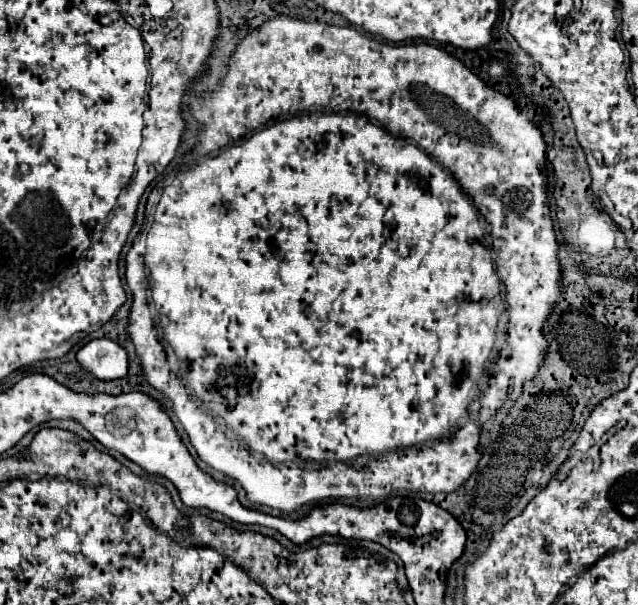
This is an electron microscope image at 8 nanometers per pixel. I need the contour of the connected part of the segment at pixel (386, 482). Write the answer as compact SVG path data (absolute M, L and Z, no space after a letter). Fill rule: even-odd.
M285 16L271 18L263 28L259 28L259 30L253 32L253 34L249 34L249 36L237 46L237 52L233 54L229 72L227 72L225 80L221 82L221 90L217 90L217 92L213 92L213 94L205 94L203 98L191 98L191 112L193 112L193 116L195 116L199 122L203 122L203 126L205 126L205 130L203 130L201 136L199 136L199 146L197 146L197 150L195 150L197 156L205 156L205 158L201 158L201 162L195 164L195 166L191 166L189 170L181 172L175 180L162 189L162 196L159 204L156 205L155 211L149 211L152 215L154 213L153 217L150 217L152 216L151 214L146 216L146 219L155 219L155 222L142 230L141 234L135 238L135 242L133 242L133 246L131 246L129 254L127 254L127 284L129 284L129 288L131 288L133 296L135 296L135 298L133 298L133 308L131 308L129 328L127 328L127 330L129 330L131 342L135 344L137 354L141 356L141 366L143 366L143 372L145 372L147 382L149 382L153 388L161 390L165 396L169 396L169 398L173 400L175 414L177 414L177 418L181 420L181 424L185 426L185 430L187 430L187 434L189 434L189 440L191 440L193 448L197 450L199 458L225 476L235 478L235 480L245 488L247 498L249 498L251 502L265 504L265 506L271 506L271 508L277 508L277 510L283 510L283 512L293 512L293 510L301 508L303 504L309 504L309 502L315 502L315 500L325 500L325 498L373 498L373 500L379 500L379 498L385 498L391 490L393 490L393 492L397 492L397 490L413 490L413 492L429 492L429 494L437 494L437 492L455 492L455 490L471 476L471 472L475 470L477 458L481 458L481 448L489 446L489 442L493 442L493 438L497 438L497 430L499 430L499 426L501 426L501 418L505 418L509 406L513 406L513 402L521 396L521 386L523 386L523 382L527 382L529 378L533 378L533 374L537 374L537 370L541 368L541 362L543 362L543 356L545 356L545 346L547 346L547 342L545 342L545 338L543 338L543 334L541 334L541 326L543 326L545 318L551 314L553 306L557 304L557 296L561 296L561 278L559 278L561 272L559 272L559 266L557 266L557 240L555 240L555 230L553 230L553 222L551 222L551 216L549 216L549 204L547 204L547 170L545 170L545 162L547 162L547 160L545 160L545 140L543 140L541 132L533 126L531 116L529 116L527 112L521 112L521 110L517 108L517 104L515 104L511 98L503 96L501 92L497 92L497 90L489 88L485 82L481 82L469 68L465 68L457 58L449 56L445 50L441 50L437 45L421 43L398 44L398 46L395 46L395 44L385 44L385 42L379 42L379 40L375 40L375 38L369 38L369 36L359 32L359 29L355 26L331 26L331 24L321 24L321 22L301 22L301 20L293 20L293 18L285 18ZM305 110L307 110L307 112L315 112L315 114L305 114L305 116L297 116L297 118L291 118L291 120L285 120L285 122L275 122L273 126L267 126L265 130L255 132L249 140L245 140L245 142L241 142L241 144L237 144L237 146L231 146L231 144L235 144L241 136L245 136L247 132L255 130L255 128L259 128L259 126L263 126L263 124L267 124L269 120L273 120L273 118L277 118L277 116L291 114L291 112L305 112ZM405 138L411 138L421 150L419 150L413 142L409 142L409 140L405 140ZM519 200L531 200L533 206L527 208L527 210L523 210L523 212L519 212L517 206L513 206L513 204L517 204ZM477 210L483 214L483 218L485 218L485 222L487 222L487 232L489 232L491 238L493 238L495 258L491 258L493 252L491 252L491 246L489 246L487 240L485 240L485 228L483 228L483 222L481 222L481 216L477 214ZM501 284L505 286L505 306L507 306L509 315L507 312L503 312L505 306L503 306L503 296L501 296ZM166 350L175 350L175 354L179 356L180 362L182 361L186 368L188 366L189 371L185 373L185 376L179 371L175 372L181 376L182 382L177 374L173 374L174 371L171 372L171 366L169 366L169 362L167 362ZM496 361L497 374L490 378L490 374L492 374L491 370L495 367ZM431 438L437 438L437 440L433 440L431 444L415 446L415 444L421 444L421 442L431 440ZM289 460L295 460L299 466L305 466L305 468L313 466L311 460L315 460L315 462L331 460L331 462L325 462L323 466L311 468L311 470L297 468L297 466L285 466L285 464L273 464L273 462L289 462Z

